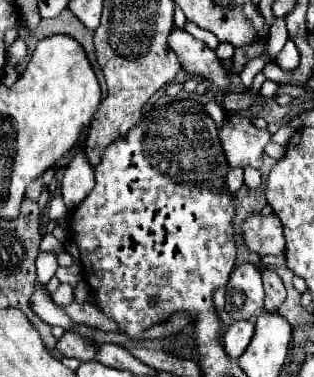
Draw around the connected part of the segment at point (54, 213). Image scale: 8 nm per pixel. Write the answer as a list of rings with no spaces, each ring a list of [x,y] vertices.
[[[54,195],[54,197],[50,199],[50,205],[48,205],[48,217],[50,217],[52,221],[58,221],[58,219],[62,219],[66,213],[68,213],[68,209],[66,209],[66,205],[64,205],[64,201],[62,201],[62,195]]]

